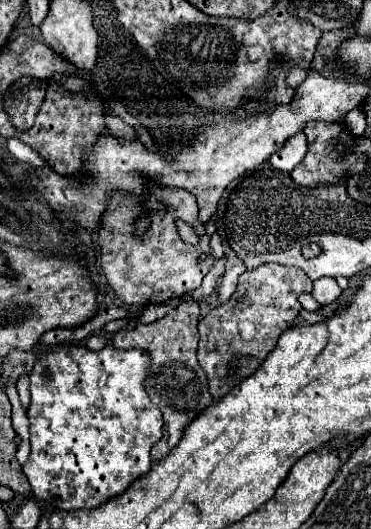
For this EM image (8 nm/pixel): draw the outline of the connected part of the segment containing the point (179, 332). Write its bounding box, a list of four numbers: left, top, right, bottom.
[114,301,212,461]

